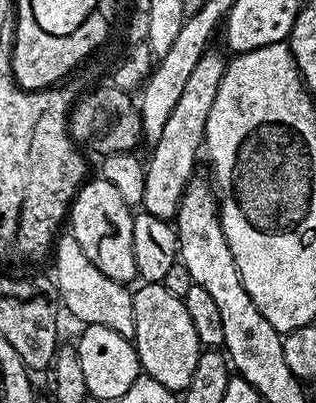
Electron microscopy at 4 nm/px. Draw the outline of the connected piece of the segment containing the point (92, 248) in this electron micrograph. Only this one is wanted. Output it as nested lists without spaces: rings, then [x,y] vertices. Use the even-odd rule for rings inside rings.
[[[88,179],[80,186],[70,206],[70,235],[78,239],[78,247],[86,251],[86,259],[110,279],[121,283],[137,280],[134,259],[134,223],[133,210],[118,195],[115,187],[110,187],[102,179]]]

